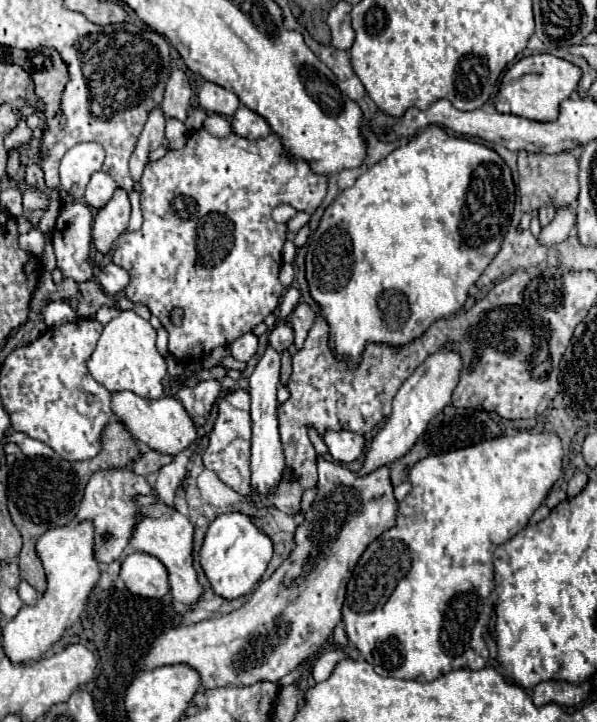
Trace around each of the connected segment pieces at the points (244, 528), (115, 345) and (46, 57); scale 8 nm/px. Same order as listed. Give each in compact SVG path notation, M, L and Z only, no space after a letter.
M233 511L219 515L207 529L201 547L201 567L213 591L225 599L247 595L253 585L263 577L273 557L273 541L253 521L253 517Z
M121 311L113 317L97 341L97 347L87 361L87 369L97 383L101 383L107 391L133 391L145 399L159 399L163 395L163 379L167 377L167 363L159 355L155 347L157 333L149 321L141 319L133 311Z
M43 49L43 51L27 53L27 61L31 61L31 77L35 81L35 93L43 101L45 117L53 119L61 109L61 95L63 95L65 85L69 83L69 67L55 49Z

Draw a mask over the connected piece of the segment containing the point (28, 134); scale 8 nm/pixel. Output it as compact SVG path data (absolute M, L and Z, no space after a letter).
M21 119L17 129L13 129L9 133L9 137L5 137L5 145L9 147L21 147L21 145L29 145L29 141L33 139L33 131L29 129L29 125Z

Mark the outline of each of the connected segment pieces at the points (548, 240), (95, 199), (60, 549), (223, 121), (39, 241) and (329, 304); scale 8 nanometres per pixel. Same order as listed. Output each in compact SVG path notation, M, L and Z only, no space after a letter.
M569 207L569 209L559 209L557 215L555 215L555 219L553 219L553 223L541 229L539 241L541 241L543 245L561 243L561 241L565 241L565 239L571 235L573 227L575 227L575 211L573 211L573 207Z
M97 171L97 173L93 173L93 177L87 185L85 203L93 209L101 209L111 201L115 189L117 189L117 183L105 171Z
M91 521L53 527L37 541L37 555L47 573L47 591L39 597L37 605L25 605L19 615L3 627L3 649L13 663L41 657L55 641L59 641L63 631L79 619L85 609L87 597L101 577L101 567L93 553Z
M209 113L203 127L213 135L213 137L227 137L233 129L231 129L231 123L227 117L223 115L217 115L217 113Z
M29 231L29 233L25 233L25 235L21 235L19 237L19 241L21 241L21 247L25 249L25 251L29 251L29 253L33 253L33 255L41 255L41 249L43 249L43 245L45 245L45 235L41 235L39 231Z
M429 125L429 127L421 129L409 143L397 147L391 155L387 155L385 159L381 159L379 163L369 167L357 179L357 183L353 187L345 189L325 209L325 215L323 215L319 227L317 227L315 235L311 237L309 253L307 253L307 259L305 259L309 289L311 289L313 299L321 305L321 309L325 313L325 319L329 323L329 335L331 335L333 349L335 349L337 357L347 355L345 357L347 361L359 361L361 353L363 353L363 349L369 341L387 343L387 345L405 345L405 343L413 341L415 337L421 337L421 333L425 333L425 329L433 321L455 315L465 305L471 285L479 279L483 269L497 255L497 251L499 251L499 247L501 247L501 243L507 235L507 229L511 225L513 207L515 207L515 183L513 183L513 177L511 177L511 169L501 159L501 155L497 151L481 145L481 143L451 137L439 125Z

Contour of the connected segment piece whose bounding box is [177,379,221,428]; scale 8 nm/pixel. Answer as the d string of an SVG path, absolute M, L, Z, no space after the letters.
M207 379L197 383L195 387L183 387L179 391L179 401L187 409L187 413L193 417L195 426L201 427L210 414L213 403L219 399L221 383L217 379Z

